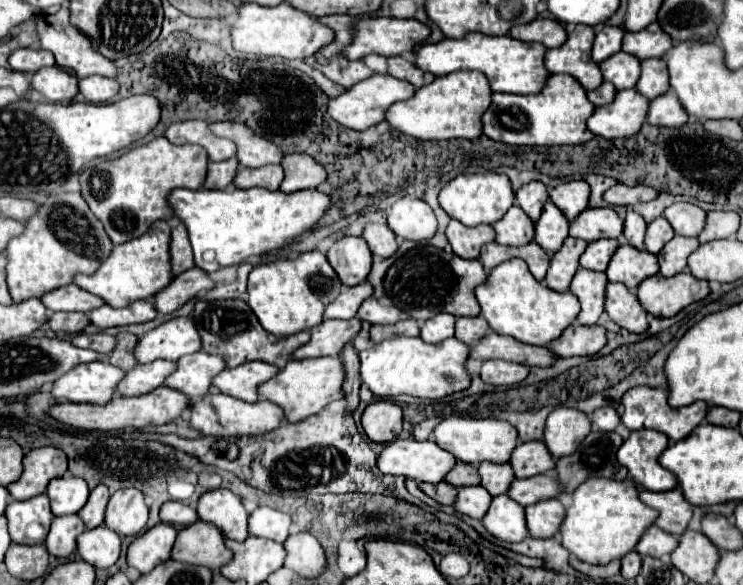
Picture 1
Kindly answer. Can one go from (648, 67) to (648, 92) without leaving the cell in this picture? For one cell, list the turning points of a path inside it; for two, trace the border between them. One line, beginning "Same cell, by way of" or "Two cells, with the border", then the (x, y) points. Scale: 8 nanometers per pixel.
Same cell, by way of (649, 80)

